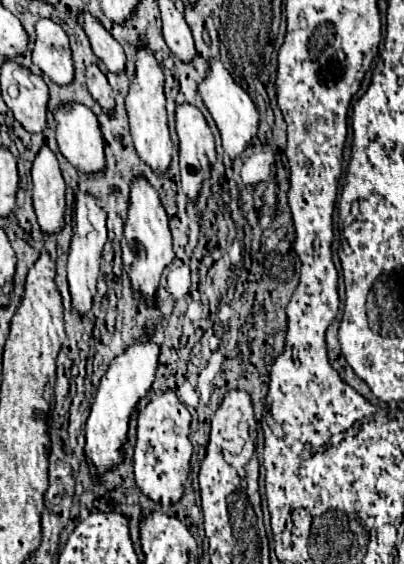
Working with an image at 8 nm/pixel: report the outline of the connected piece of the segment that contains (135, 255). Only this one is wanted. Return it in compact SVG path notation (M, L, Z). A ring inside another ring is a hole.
M137 176L131 184L129 210L127 210L121 248L123 248L123 266L131 278L133 288L141 298L151 298L157 292L157 284L163 268L173 262L175 254L171 248L171 232L169 232L165 208L159 200L159 192L147 182L145 176Z

